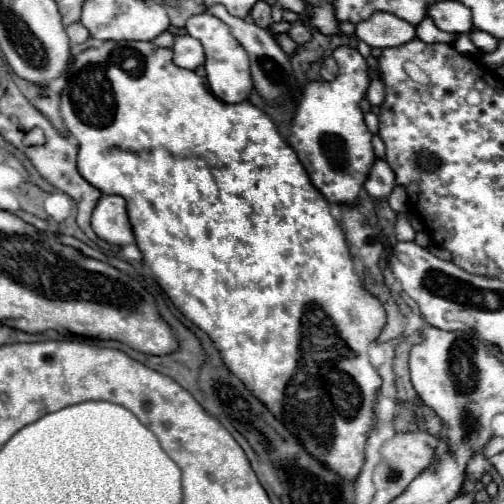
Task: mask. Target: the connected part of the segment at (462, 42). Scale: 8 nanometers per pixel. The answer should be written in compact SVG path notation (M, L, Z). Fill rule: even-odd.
M459 36L459 40L455 40L455 50L457 52L461 52L461 54L475 54L475 56L479 56L481 52L471 44L471 40L467 40L465 36Z

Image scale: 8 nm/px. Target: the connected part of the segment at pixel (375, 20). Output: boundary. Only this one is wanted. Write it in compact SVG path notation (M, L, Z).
M377 12L369 20L357 24L355 36L367 46L383 50L411 42L415 38L415 28L393 14Z

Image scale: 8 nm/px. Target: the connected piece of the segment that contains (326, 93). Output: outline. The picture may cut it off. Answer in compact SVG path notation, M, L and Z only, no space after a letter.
M347 46L337 48L333 58L339 66L333 82L311 82L305 88L299 110L293 116L289 144L297 152L311 182L319 192L337 204L351 204L359 198L367 172L375 160L371 146L371 132L365 126L359 102L363 100L369 78L365 58Z

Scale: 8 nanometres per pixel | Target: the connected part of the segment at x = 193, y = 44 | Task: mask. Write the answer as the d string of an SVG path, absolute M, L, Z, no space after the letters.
M177 36L175 44L173 44L173 62L179 68L187 68L187 70L197 70L199 66L203 66L205 54L203 54L203 46L199 44L199 40L187 36Z

